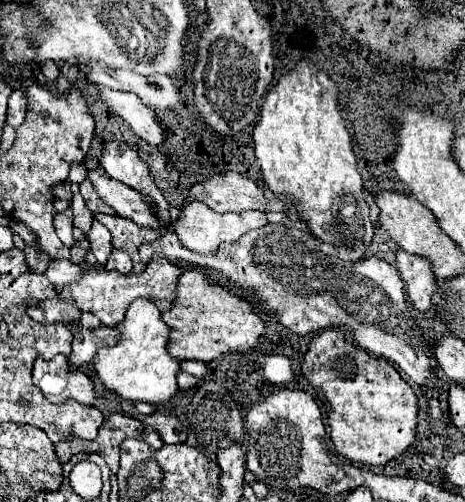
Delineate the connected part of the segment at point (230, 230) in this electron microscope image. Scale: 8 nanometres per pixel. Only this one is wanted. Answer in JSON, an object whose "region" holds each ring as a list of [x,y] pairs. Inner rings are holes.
{"region":[[[190,203],[186,205],[182,211],[180,211],[180,217],[178,221],[174,223],[176,227],[176,235],[180,237],[180,241],[184,243],[184,247],[188,247],[190,251],[196,251],[196,253],[202,253],[202,255],[208,255],[212,253],[214,249],[218,249],[220,243],[234,243],[238,241],[242,235],[246,235],[248,231],[252,229],[258,229],[258,227],[264,227],[268,221],[266,221],[266,215],[262,211],[246,211],[242,215],[236,215],[236,213],[216,213],[212,211],[208,205],[204,203]]]}

